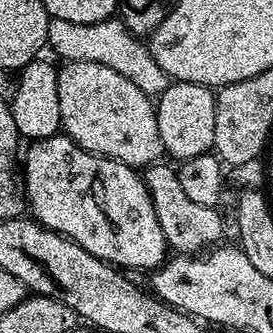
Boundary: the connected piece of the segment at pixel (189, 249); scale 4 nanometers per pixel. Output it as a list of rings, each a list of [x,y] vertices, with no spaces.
[[[153,162],[142,174],[150,192],[150,200],[154,204],[154,216],[158,216],[158,224],[162,224],[164,238],[173,251],[184,256],[195,256],[215,247],[223,239],[220,237],[224,234],[224,218],[217,207],[189,200],[182,189],[182,183],[178,181],[176,166],[167,166],[166,162]]]

